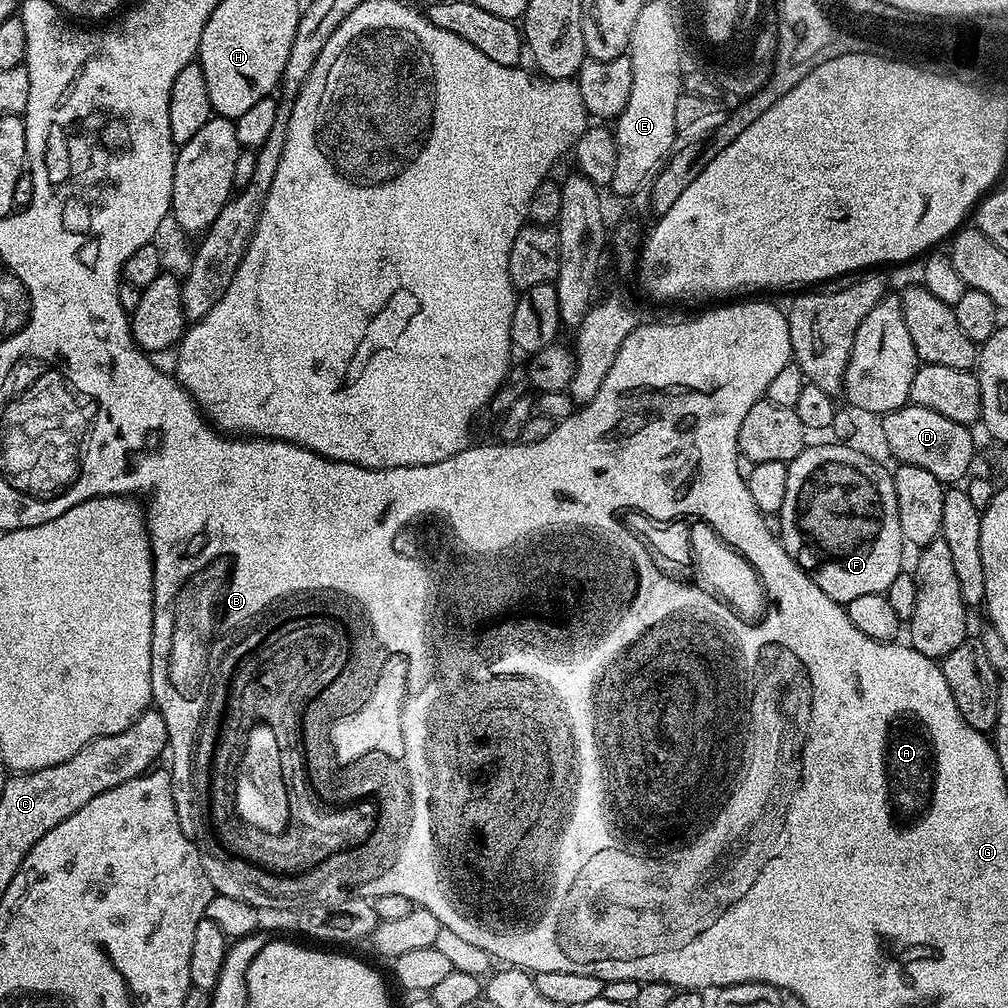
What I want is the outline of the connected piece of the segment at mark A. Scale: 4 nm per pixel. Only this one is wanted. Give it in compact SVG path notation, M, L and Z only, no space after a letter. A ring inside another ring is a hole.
M901 710L884 728L884 749L880 752L880 769L884 784L884 804L888 804L888 821L898 834L916 828L932 812L935 784L939 779L939 759L932 728L924 724L914 710Z

